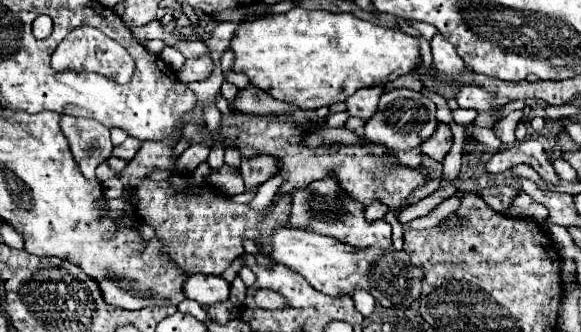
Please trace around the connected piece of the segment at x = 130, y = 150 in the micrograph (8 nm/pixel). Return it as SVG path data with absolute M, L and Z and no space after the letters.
M128 137L120 147L114 147L112 155L114 155L114 157L120 157L120 159L130 161L130 159L134 159L134 155L140 151L140 147L142 147L142 141Z

